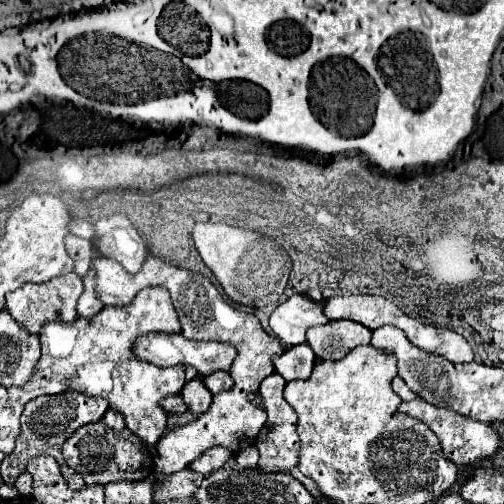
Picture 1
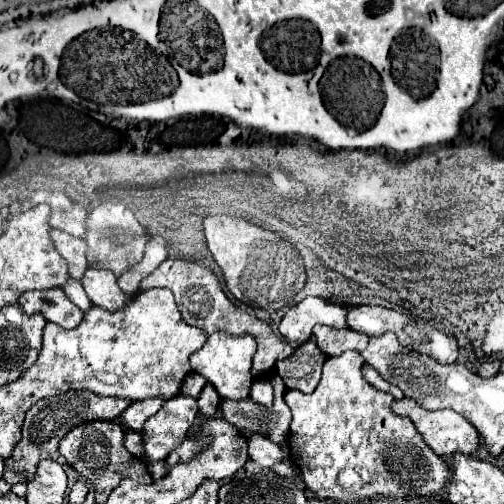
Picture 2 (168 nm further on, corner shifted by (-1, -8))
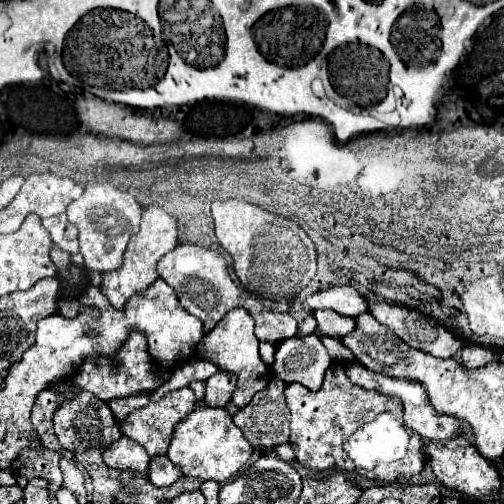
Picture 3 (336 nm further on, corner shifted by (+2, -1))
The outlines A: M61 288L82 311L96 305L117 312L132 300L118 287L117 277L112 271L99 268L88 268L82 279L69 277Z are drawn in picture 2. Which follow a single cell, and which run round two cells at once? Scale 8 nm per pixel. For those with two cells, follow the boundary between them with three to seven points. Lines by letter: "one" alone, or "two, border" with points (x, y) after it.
A: two, border (81, 279), (81, 286), (92, 304)

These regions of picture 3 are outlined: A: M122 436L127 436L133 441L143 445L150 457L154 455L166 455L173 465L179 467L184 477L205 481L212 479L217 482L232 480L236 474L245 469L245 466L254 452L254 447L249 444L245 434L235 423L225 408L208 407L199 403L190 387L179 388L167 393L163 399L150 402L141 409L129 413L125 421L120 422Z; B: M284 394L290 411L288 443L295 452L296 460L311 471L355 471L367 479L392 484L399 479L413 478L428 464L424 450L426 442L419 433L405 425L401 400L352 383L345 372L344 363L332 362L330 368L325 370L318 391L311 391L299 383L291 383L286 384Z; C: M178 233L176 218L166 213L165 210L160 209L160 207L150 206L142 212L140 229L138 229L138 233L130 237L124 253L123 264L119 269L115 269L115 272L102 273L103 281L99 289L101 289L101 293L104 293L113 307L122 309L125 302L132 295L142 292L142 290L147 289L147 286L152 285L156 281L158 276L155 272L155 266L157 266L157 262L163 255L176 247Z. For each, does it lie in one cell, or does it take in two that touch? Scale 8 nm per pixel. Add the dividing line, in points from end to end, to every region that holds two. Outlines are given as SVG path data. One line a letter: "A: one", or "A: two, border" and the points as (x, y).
A: two, border (199, 404), (175, 426), (166, 454)
B: one
C: one

